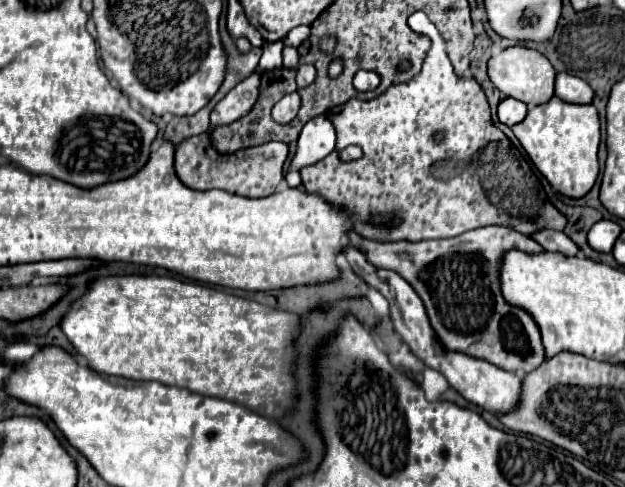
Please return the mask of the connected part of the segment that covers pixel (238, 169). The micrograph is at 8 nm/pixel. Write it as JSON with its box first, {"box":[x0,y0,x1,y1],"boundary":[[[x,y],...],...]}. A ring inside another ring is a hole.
{"box":[174,135,288,197],"boundary":[[[198,135],[198,137],[188,137],[180,145],[176,145],[174,151],[174,171],[178,179],[198,191],[208,191],[208,189],[224,189],[234,195],[242,197],[268,197],[276,191],[280,181],[284,179],[284,161],[288,159],[288,145],[286,143],[264,143],[254,149],[244,149],[236,151],[232,155],[222,155],[218,151],[204,151],[212,149],[208,145],[208,135]]]}

